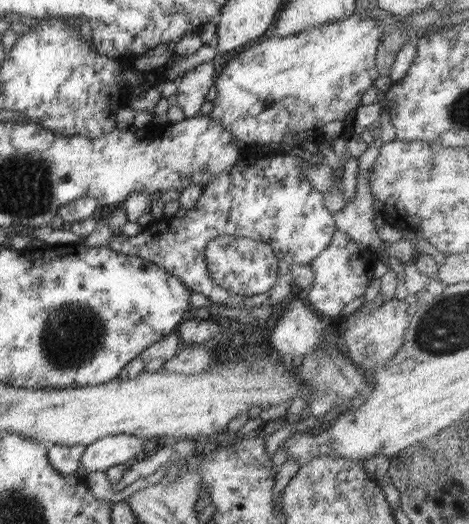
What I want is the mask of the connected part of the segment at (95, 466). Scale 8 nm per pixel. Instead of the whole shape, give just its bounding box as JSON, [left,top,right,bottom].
[80,434,147,472]

